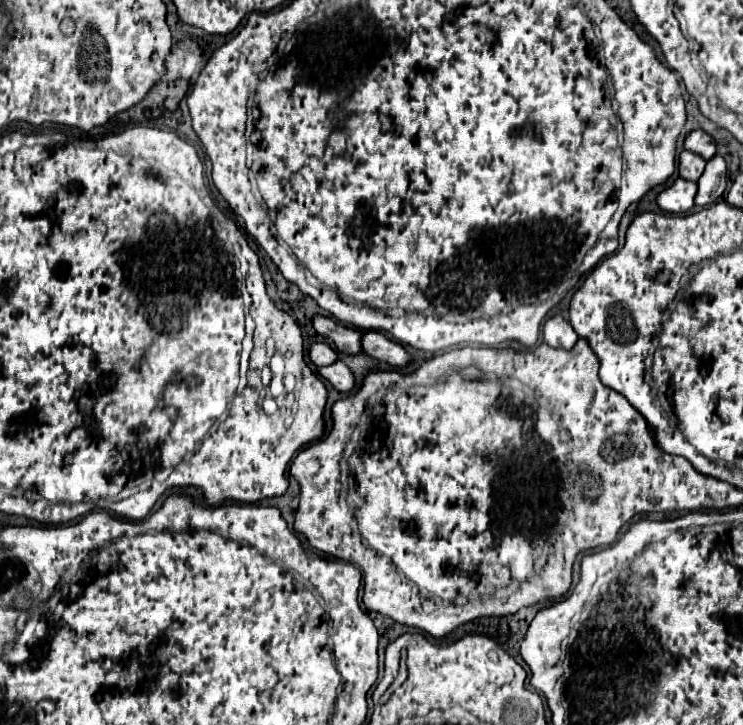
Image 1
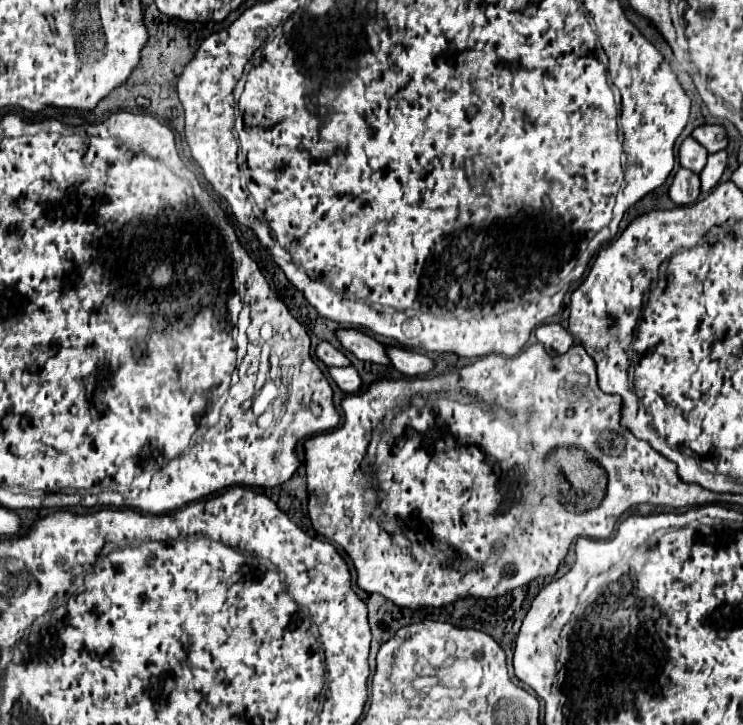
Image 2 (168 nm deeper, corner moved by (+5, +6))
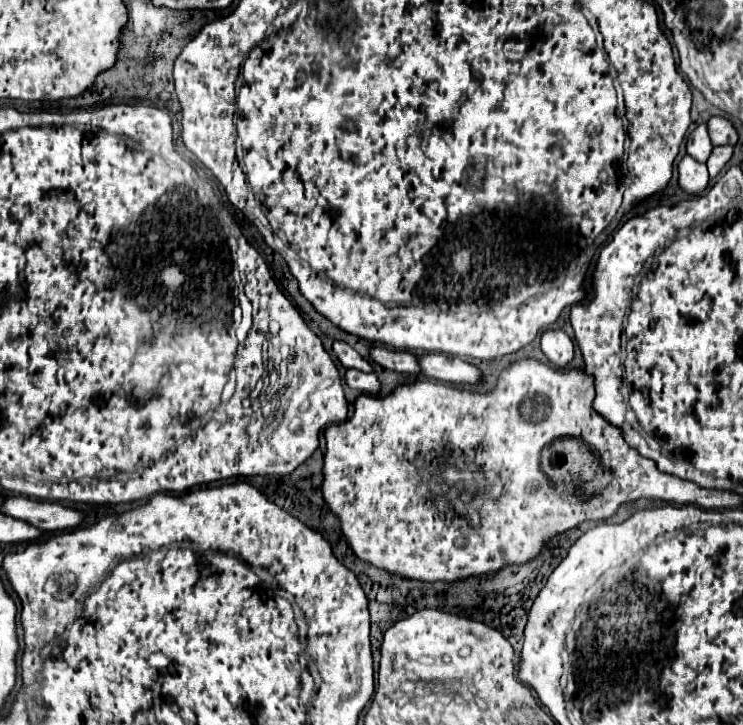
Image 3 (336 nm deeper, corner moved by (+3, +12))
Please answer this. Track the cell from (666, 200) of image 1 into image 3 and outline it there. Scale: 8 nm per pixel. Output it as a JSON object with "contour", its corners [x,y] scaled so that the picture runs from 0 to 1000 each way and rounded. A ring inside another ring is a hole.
{"contour":[[[927,212],[914,223],[914,257],[925,268],[943,268],[954,254],[952,229],[930,218]]]}

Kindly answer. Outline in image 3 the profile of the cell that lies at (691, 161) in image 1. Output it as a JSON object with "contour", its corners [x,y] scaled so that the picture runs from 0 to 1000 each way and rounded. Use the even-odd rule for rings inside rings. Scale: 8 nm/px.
{"contour":[[[941,171],[925,190],[925,212],[930,212],[935,221],[949,223],[957,212],[960,201],[952,185],[952,171]]]}

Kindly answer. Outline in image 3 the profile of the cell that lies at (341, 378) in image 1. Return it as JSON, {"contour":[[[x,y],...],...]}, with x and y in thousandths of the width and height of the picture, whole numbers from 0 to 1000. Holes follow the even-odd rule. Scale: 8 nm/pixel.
{"contour":[[[467,510],[464,524],[467,524],[470,535],[486,538],[491,543],[507,543],[513,538],[513,527],[507,524],[507,519],[502,513],[494,516],[494,513],[483,513],[483,510]]]}

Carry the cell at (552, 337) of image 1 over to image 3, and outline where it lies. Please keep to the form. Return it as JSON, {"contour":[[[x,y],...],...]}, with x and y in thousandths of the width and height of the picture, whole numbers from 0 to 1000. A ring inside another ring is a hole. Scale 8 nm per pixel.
{"contour":[[[734,455],[728,463],[728,483],[744,505],[760,508],[771,497],[774,474],[758,455]]]}

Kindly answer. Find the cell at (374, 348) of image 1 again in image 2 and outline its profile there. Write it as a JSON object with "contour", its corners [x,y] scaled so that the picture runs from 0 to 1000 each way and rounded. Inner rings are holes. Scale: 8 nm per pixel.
{"contour":[[[518,477],[521,483],[521,494],[524,499],[542,516],[548,519],[561,519],[561,516],[572,516],[583,508],[583,497],[564,488],[564,486],[553,486],[545,480],[534,480],[534,477]]]}

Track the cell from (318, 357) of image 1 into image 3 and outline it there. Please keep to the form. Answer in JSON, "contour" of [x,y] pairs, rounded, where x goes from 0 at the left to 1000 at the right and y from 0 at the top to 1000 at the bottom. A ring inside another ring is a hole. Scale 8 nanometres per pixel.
{"contour":[[[451,472],[448,474],[448,486],[454,488],[456,499],[464,505],[464,508],[478,508],[478,510],[489,510],[489,513],[502,513],[502,505],[486,494],[470,474],[464,472]]]}

